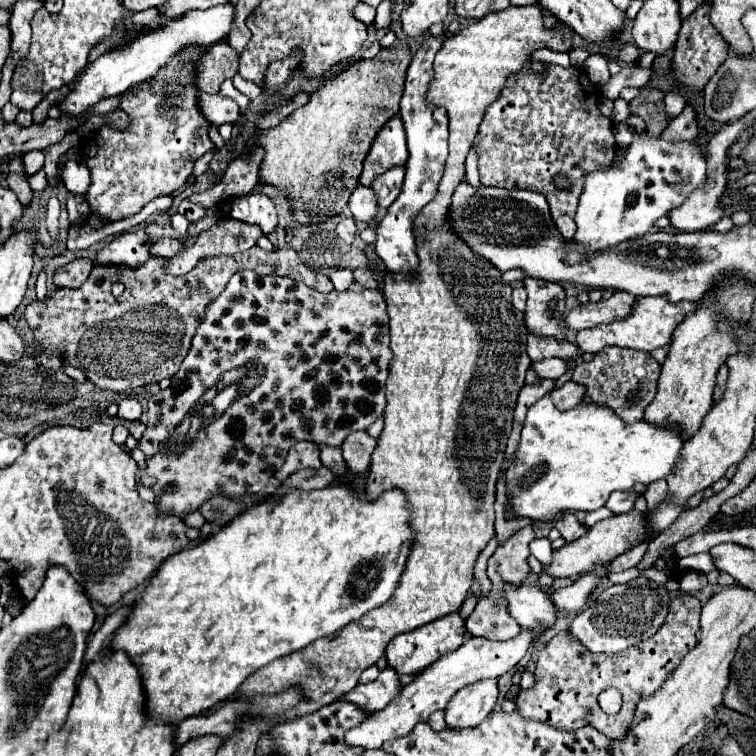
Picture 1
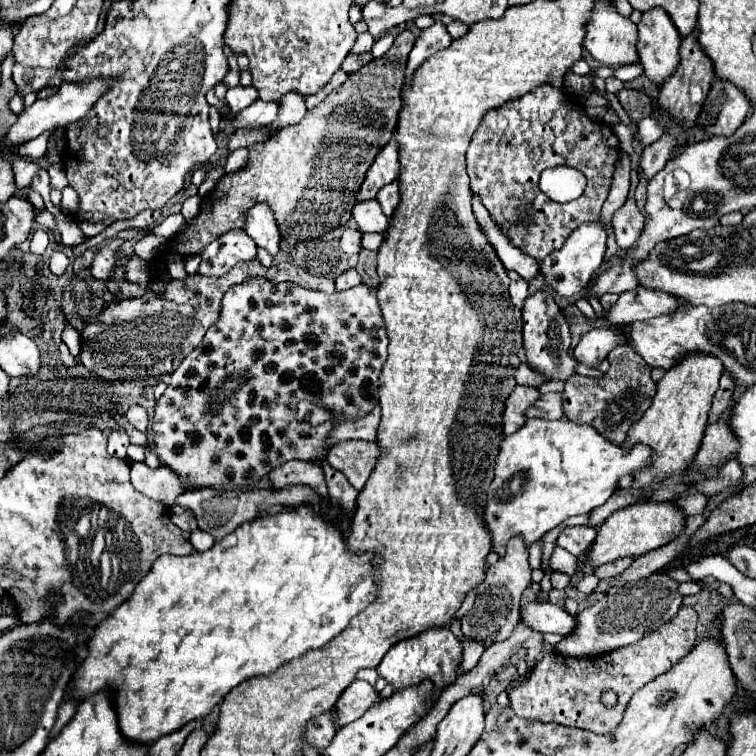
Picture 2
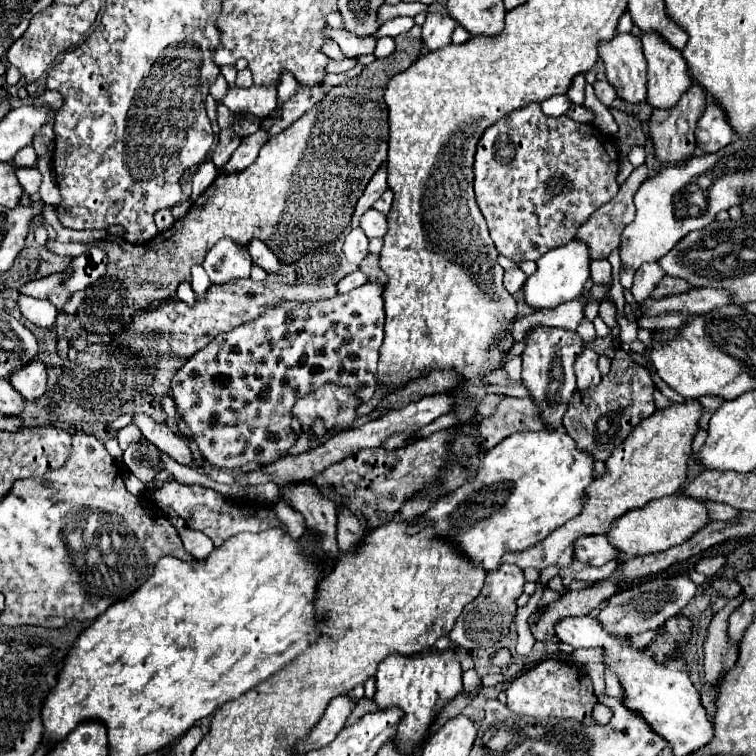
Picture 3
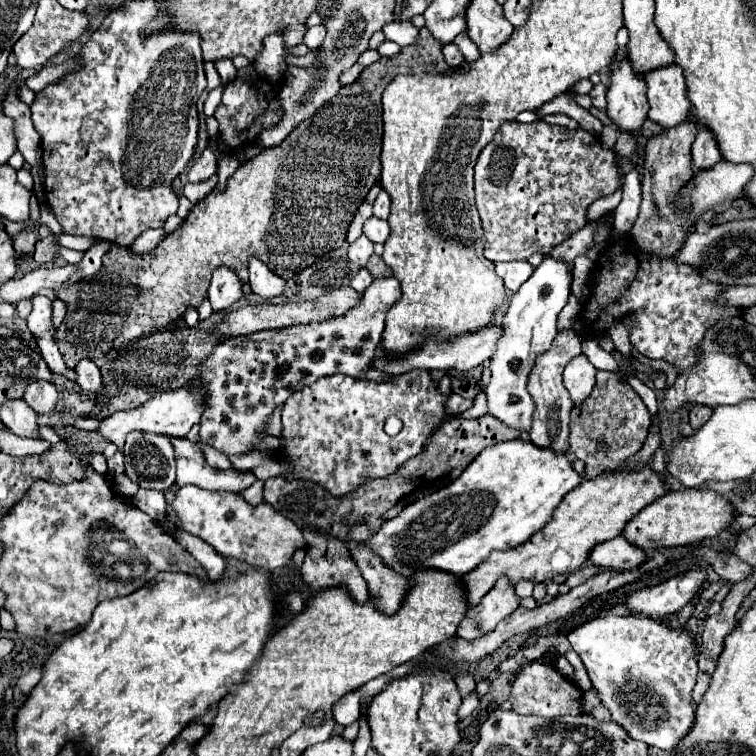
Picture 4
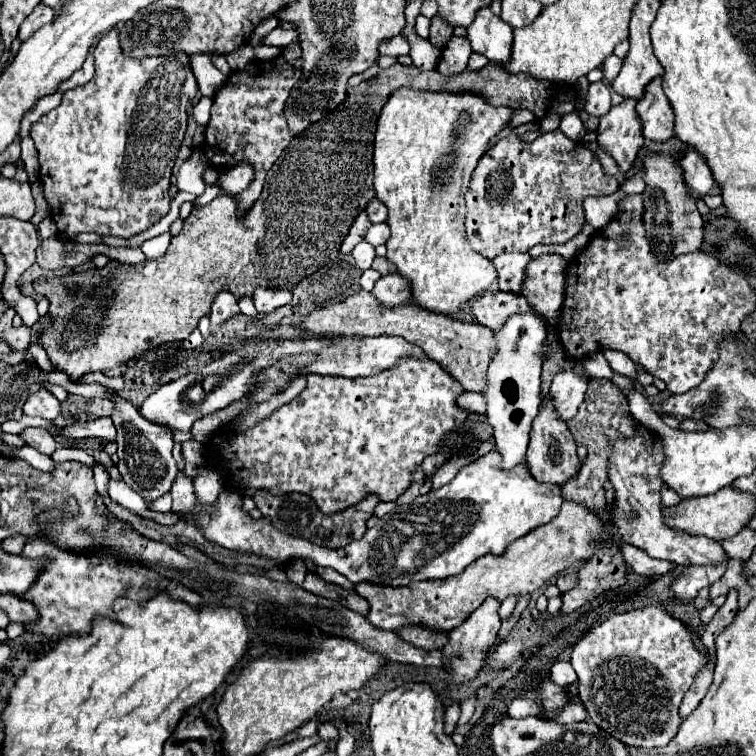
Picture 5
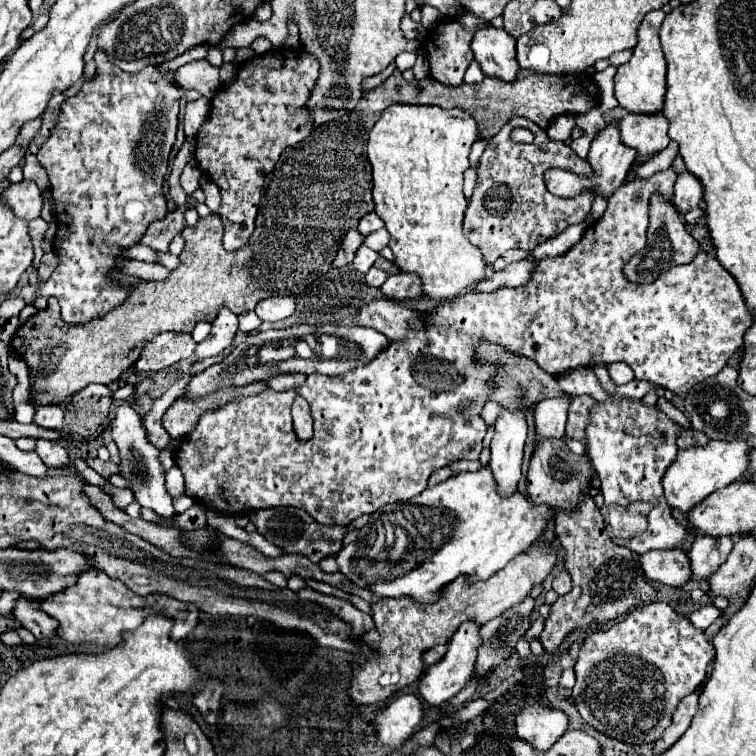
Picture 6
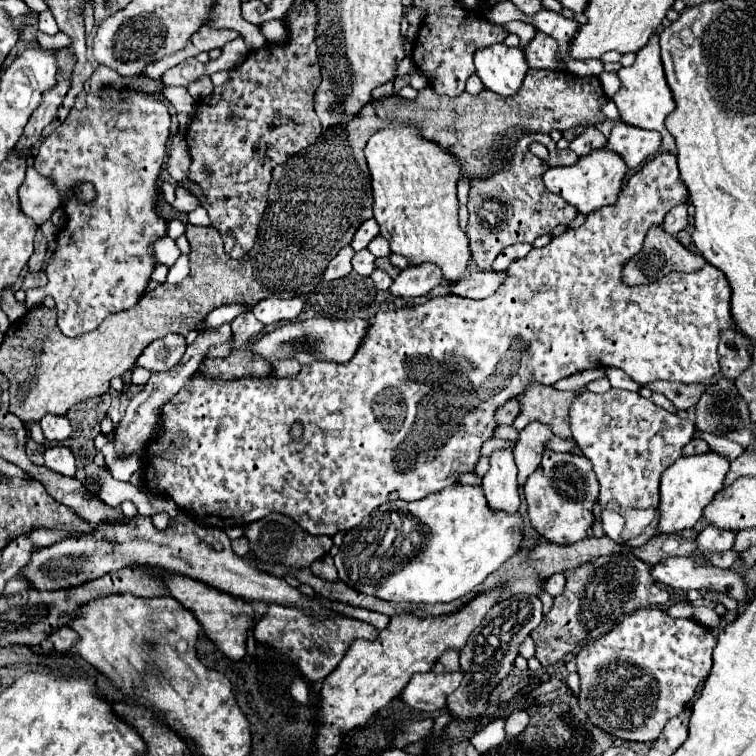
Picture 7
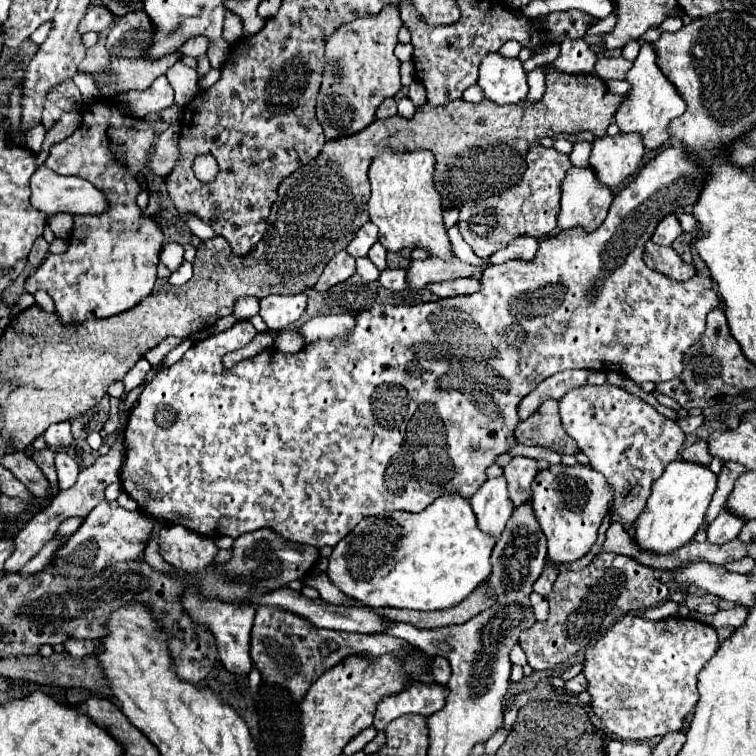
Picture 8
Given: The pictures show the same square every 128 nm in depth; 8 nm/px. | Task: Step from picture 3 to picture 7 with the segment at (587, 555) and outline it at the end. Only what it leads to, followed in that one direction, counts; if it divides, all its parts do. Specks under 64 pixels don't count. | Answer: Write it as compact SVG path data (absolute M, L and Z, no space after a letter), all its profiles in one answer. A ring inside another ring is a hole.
M668 558L652 568L652 576L672 588L716 590L734 600L748 600L744 578L738 572L696 562L694 558Z

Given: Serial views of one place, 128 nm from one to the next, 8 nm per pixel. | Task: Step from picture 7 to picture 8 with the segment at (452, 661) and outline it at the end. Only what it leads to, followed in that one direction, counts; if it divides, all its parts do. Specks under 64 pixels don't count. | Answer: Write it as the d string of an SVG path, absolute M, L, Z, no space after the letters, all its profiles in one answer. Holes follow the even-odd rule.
M434 656L434 660L432 660L432 676L440 684L446 684L450 680L450 664L448 664L446 658Z

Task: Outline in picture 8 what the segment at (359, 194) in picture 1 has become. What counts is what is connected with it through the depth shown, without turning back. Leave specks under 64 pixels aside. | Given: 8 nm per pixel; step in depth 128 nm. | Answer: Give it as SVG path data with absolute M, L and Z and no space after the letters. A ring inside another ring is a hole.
M376 242L376 244L370 248L368 258L374 262L374 266L376 266L378 270L386 270L386 248L384 248L380 242Z

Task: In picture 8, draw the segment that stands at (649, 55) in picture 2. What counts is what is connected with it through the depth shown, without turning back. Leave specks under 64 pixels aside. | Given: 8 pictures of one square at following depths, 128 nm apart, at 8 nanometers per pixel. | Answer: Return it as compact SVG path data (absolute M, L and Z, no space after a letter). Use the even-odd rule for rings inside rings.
M618 134L614 138L604 136L604 138L598 138L592 142L590 168L594 170L594 174L602 186L616 188L618 184L622 184L628 176L632 176L638 170L644 154L646 154L646 150L642 150L642 140L638 138L638 134Z

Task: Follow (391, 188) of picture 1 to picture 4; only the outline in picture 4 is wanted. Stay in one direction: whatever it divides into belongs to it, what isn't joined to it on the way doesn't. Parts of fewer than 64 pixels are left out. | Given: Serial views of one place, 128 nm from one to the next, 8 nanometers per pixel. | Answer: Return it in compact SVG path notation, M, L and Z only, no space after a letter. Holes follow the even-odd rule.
M382 190L382 192L378 194L376 202L374 202L374 216L376 216L376 218L382 218L382 220L386 220L386 218L388 218L388 214L390 214L390 196Z

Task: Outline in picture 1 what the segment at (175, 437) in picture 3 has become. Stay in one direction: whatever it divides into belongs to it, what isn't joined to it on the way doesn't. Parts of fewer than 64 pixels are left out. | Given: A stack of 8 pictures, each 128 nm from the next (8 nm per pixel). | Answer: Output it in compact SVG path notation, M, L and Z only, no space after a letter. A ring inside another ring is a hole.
M126 398L126 400L120 400L118 402L120 410L118 410L118 418L122 420L128 420L128 422L136 422L142 418L142 406L138 400L134 398Z

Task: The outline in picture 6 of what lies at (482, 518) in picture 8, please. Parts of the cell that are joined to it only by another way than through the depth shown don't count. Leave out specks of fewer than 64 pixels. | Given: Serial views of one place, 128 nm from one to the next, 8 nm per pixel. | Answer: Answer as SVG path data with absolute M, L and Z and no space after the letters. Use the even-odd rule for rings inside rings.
M520 402L518 412L510 414L506 408L502 408L500 418L496 420L496 434L490 444L490 470L496 482L496 492L502 498L508 498L516 492L518 480L520 480L520 466L524 458L524 444L528 436L528 424L526 424L526 410Z

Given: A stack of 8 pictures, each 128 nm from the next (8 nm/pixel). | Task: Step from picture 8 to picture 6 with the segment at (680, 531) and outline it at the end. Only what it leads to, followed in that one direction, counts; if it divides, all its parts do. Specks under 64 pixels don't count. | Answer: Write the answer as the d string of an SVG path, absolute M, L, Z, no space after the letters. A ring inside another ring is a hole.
M710 440L706 446L696 446L688 450L680 450L678 458L672 462L672 466L664 474L664 496L672 510L680 510L682 514L688 514L696 504L700 504L706 496L716 492L718 488L724 488L732 484L734 480L742 478L748 466L748 442L722 442L722 440Z

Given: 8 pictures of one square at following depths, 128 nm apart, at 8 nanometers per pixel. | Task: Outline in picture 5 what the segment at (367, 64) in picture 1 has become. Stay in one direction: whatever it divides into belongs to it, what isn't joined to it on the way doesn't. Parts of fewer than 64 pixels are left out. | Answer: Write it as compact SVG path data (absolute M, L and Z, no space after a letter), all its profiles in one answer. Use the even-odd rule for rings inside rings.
M436 16L432 20L432 28L430 28L430 44L434 44L436 48L442 48L444 42L450 40L454 28L448 26L446 20L442 20L442 16ZM402 64L382 70L376 78L350 92L348 100L338 110L330 112L290 142L278 162L270 168L264 190L244 220L238 220L234 214L234 198L230 194L220 194L204 208L192 210L192 214L184 220L180 236L172 238L166 256L158 260L146 260L136 266L110 262L104 268L90 268L80 274L48 278L42 284L34 282L34 288L50 298L48 316L52 318L52 324L40 334L38 344L46 350L52 368L68 374L70 382L78 382L90 372L112 370L114 366L122 366L150 348L188 338L188 334L196 330L200 318L210 314L210 306L220 290L228 290L236 300L254 296L256 288L294 290L302 278L332 262L338 256L340 244L346 238L354 218L374 198L372 138L376 120L392 92L402 86L428 92L472 92L484 96L492 106L508 106L516 110L524 108L536 118L542 118L548 112L550 104L562 90L566 90L574 100L578 98L576 84L550 84L532 78L530 74L506 74L502 64L488 64L480 72L466 70L466 74L458 74L456 78L442 78L438 70L422 72L416 66L406 68ZM74 282L80 284L78 296L68 294L68 286L74 286Z

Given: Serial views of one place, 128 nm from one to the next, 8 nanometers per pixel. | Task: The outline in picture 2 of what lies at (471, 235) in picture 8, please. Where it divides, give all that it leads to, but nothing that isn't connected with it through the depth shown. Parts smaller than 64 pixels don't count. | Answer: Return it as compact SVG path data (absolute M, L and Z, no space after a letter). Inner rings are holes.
M538 86L526 98L518 98L518 102L502 106L502 110L490 110L468 148L472 192L480 196L484 208L510 244L538 262L562 248L580 224L600 218L600 208L608 198L614 166L620 158L620 146L612 128L590 120L584 108L576 100L568 104L562 90ZM554 166L570 166L586 176L588 186L578 200L558 204L542 194L538 178L542 170Z

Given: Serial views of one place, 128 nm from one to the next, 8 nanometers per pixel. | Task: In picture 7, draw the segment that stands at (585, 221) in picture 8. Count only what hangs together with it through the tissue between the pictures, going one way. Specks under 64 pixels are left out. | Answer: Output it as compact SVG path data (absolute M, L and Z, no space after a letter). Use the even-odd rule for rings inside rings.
M600 148L600 150L592 150L592 154L588 156L578 158L574 166L550 168L542 180L552 192L560 194L568 204L572 204L578 210L578 214L586 216L594 210L612 206L616 202L624 174L626 174L626 164L622 162L622 158L616 158L614 154L610 154L610 150Z

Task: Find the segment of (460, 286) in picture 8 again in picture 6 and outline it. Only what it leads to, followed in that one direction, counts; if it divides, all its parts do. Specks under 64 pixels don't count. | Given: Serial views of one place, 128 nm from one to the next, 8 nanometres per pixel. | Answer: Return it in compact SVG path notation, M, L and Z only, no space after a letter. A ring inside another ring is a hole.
M526 258L522 262L514 262L510 266L506 266L506 270L500 270L500 272L494 272L490 276L486 276L484 280L476 282L472 286L474 292L494 292L498 288L516 288L516 286L522 286L530 274L532 274L532 266L534 266L534 258Z

